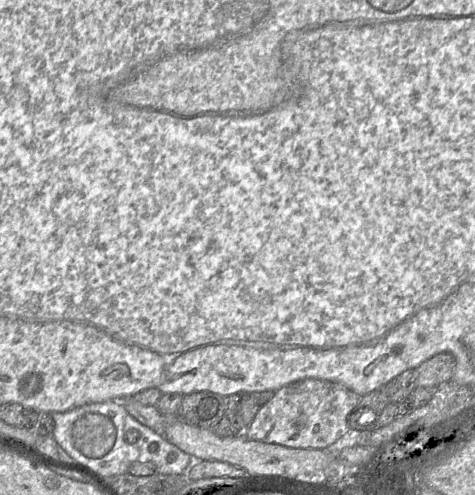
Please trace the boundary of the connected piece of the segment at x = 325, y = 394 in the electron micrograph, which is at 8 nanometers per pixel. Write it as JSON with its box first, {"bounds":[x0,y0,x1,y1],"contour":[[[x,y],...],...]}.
{"bounds":[243,379,361,449],"contour":[[[303,379],[288,384],[286,386],[283,386],[282,388],[276,390],[273,397],[258,410],[251,424],[247,426],[245,431],[243,432],[243,435],[250,440],[262,441],[265,443],[273,443],[273,444],[283,445],[292,448],[323,449],[335,443],[340,437],[342,437],[344,434],[347,433],[347,431],[349,430],[349,425],[348,425],[349,414],[359,403],[360,398],[361,398],[360,395],[348,389],[343,384],[337,382],[329,382],[321,379]]]}

